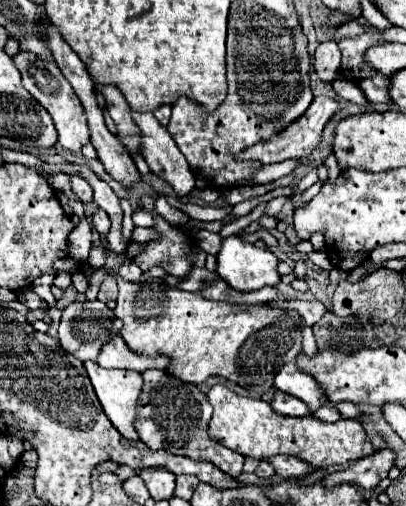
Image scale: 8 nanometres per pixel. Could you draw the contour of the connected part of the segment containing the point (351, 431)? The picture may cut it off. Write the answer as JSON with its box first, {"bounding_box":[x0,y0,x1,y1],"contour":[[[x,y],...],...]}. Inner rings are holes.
{"bounding_box":[208,385,374,469],"contour":[[[214,385],[208,391],[208,401],[214,407],[210,421],[210,437],[232,447],[244,457],[268,459],[274,455],[292,455],[300,461],[310,463],[314,469],[342,465],[348,461],[358,461],[374,453],[372,443],[360,421],[340,419],[336,423],[324,423],[312,415],[306,417],[282,417],[272,411],[272,407],[262,399],[240,397],[224,385]]]}

